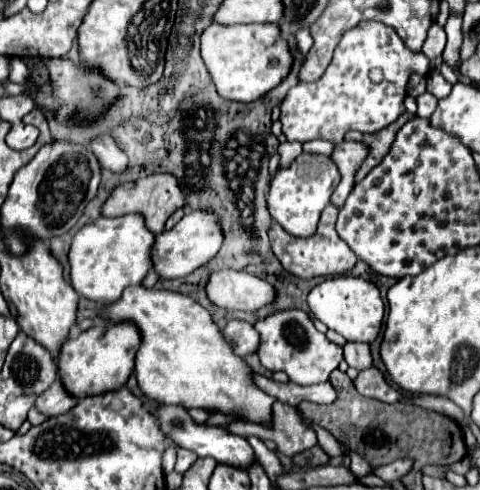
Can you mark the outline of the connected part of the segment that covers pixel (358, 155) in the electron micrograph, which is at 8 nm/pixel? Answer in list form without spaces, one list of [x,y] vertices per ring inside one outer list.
[[[342,141],[334,147],[332,151],[332,161],[338,165],[342,181],[336,187],[334,195],[332,195],[332,203],[342,207],[344,199],[348,197],[348,193],[354,187],[354,173],[360,167],[360,163],[364,161],[364,157],[368,155],[368,149],[362,143],[350,143],[350,141]]]

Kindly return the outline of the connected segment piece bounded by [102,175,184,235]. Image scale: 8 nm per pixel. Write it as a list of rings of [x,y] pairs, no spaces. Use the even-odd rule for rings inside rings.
[[[150,175],[150,177],[138,179],[138,181],[118,185],[110,193],[106,203],[102,205],[102,215],[104,217],[122,217],[128,213],[138,213],[144,217],[146,227],[156,235],[156,233],[164,231],[166,219],[180,207],[184,207],[184,195],[178,187],[176,177],[172,177],[172,175]]]

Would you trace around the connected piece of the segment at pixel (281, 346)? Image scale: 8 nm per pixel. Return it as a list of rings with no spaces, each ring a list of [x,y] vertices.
[[[288,309],[268,315],[266,319],[256,321],[254,327],[260,333],[260,347],[258,347],[260,363],[270,371],[284,371],[290,377],[290,381],[298,385],[312,385],[326,381],[328,375],[344,359],[342,347],[338,347],[322,331],[318,331],[308,313],[300,309]]]

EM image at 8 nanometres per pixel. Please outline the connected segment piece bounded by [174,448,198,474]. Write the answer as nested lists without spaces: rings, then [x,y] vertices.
[[[179,448],[177,451],[177,460],[174,470],[179,473],[184,473],[196,461],[198,456],[191,456],[191,451]]]

